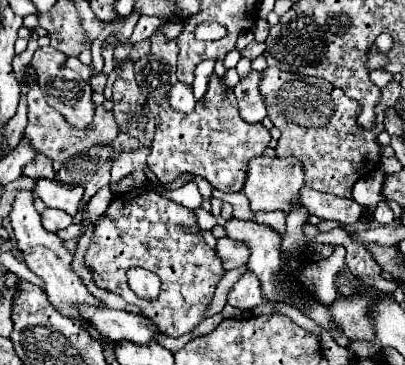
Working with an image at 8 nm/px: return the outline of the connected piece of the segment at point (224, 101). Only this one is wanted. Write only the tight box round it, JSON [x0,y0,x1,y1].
[147,75,271,193]

